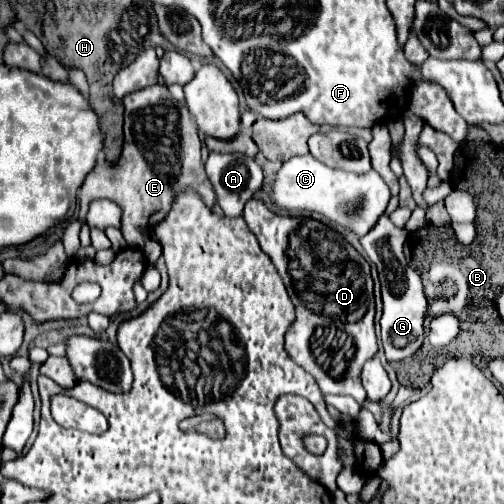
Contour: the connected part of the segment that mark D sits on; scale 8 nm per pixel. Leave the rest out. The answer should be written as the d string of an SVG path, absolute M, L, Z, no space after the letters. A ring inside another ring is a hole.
M250 200L242 218L258 238L262 252L276 266L296 308L296 320L286 332L288 356L316 378L324 394L348 394L354 400L364 402L366 392L360 382L360 370L364 362L378 352L374 334L374 292L370 264L330 228L314 222L306 226L306 222L300 218L278 216L270 212L260 200ZM316 230L322 230L322 236L318 234L314 238L310 234ZM320 240L332 242L328 248L314 250Z

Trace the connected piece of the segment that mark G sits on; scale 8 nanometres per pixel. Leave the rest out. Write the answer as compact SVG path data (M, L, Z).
M382 214L376 226L364 238L360 238L360 244L364 248L364 258L376 266L380 278L382 304L384 304L380 326L382 326L382 346L388 362L404 360L412 356L420 348L424 338L424 316L426 316L428 300L422 292L422 280L418 272L408 264L404 256L406 236L408 236L406 230L396 228L390 222L390 218Z

